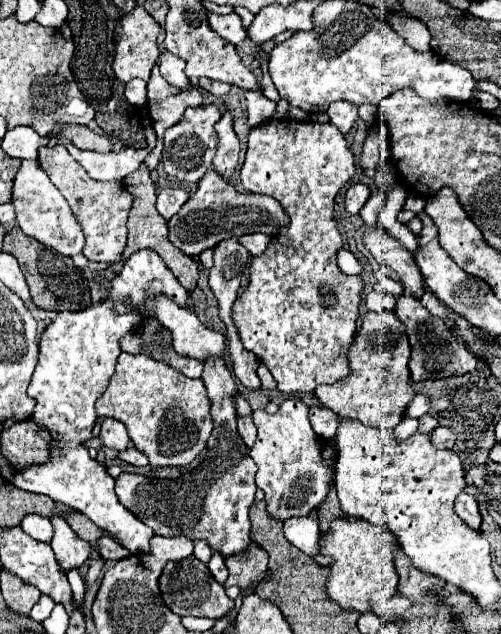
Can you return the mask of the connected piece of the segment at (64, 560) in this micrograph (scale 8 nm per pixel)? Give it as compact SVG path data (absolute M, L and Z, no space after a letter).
M54 516L50 518L54 526L54 538L52 538L52 550L56 554L56 560L62 568L62 572L70 572L72 568L79 568L88 559L91 553L89 542L80 540L70 526L64 522L64 518Z

